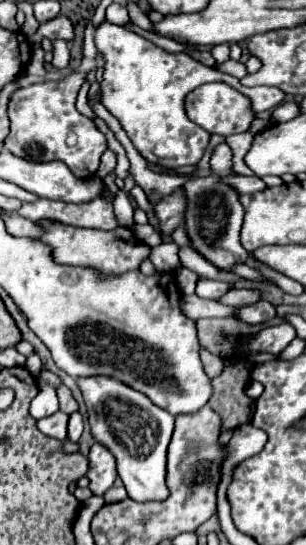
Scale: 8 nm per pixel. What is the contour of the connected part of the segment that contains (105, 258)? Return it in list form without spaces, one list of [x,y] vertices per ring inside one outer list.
[[[39,221],[45,227],[45,235],[41,237],[43,243],[51,245],[55,251],[55,261],[63,265],[83,265],[95,267],[103,271],[103,275],[121,275],[121,271],[139,269],[139,263],[149,257],[151,247],[139,241],[131,229],[117,227],[115,231],[95,231],[83,227],[71,227],[55,221]]]

